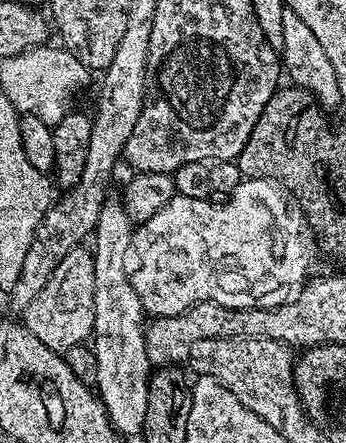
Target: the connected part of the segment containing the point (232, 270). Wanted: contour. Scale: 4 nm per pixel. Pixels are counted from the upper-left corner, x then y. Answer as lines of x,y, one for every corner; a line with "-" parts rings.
245,178
235,188
235,192
224,201
195,200
191,196
174,193
171,201
163,204
163,208
159,208
159,212
155,212
155,216
151,216
146,222
142,222
136,227
131,250
134,255
137,253
137,271
132,271
131,274
133,287
146,315
158,318
170,318
176,314
181,314
184,310
190,310
200,302
214,302
220,306
235,308
236,310
248,310
256,307
260,303
257,301
264,294
269,294
272,290
279,289
280,286
300,287
306,281
307,275
305,273
313,266
313,257
318,257
319,254
317,239
313,236
313,230
309,227
308,220
304,218
300,209
291,205
286,191
278,183
269,181
268,178

